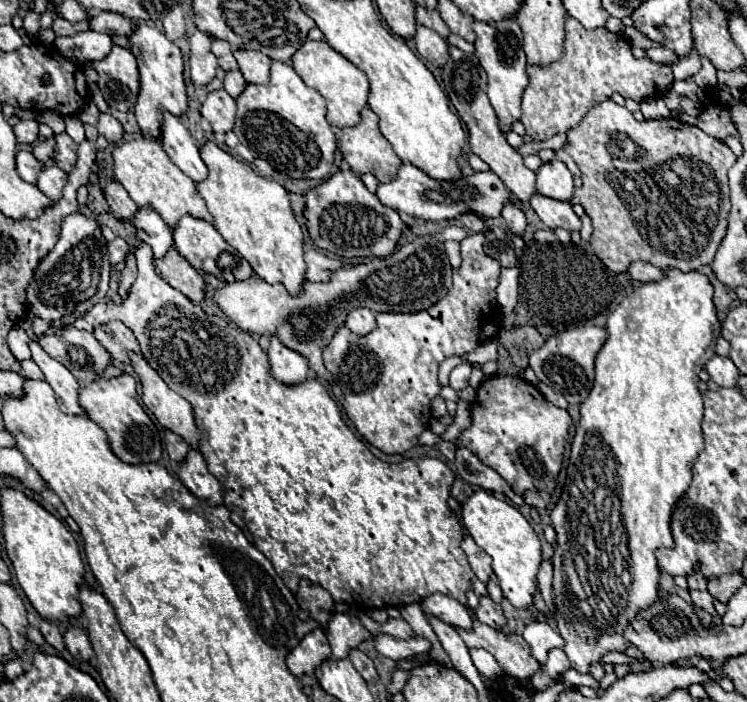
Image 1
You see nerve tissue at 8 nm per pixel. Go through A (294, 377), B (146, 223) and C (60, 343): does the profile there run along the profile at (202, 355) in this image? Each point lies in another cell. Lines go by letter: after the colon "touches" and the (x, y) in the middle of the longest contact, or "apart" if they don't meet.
A: touches (277, 379)
B: touches (147, 245)
C: touches (80, 328)

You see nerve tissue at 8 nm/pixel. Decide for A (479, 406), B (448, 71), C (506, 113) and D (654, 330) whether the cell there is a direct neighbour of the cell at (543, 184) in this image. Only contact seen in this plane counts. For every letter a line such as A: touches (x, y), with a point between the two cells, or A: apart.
A: apart
B: touches (535, 183)
C: apart
D: apart

